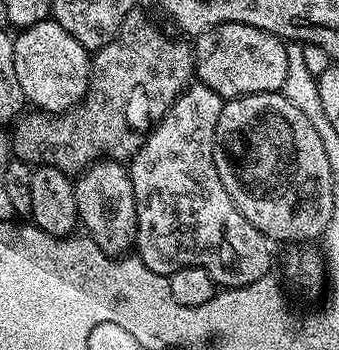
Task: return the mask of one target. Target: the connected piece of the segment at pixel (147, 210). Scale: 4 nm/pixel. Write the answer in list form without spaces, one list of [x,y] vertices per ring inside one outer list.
[[[191,83],[176,98],[172,107],[157,125],[146,135],[137,153],[130,158],[128,168],[132,179],[132,191],[136,195],[136,256],[154,273],[169,275],[184,267],[200,267],[208,271],[215,286],[239,289],[256,283],[271,272],[274,253],[270,238],[266,237],[240,211],[235,209],[224,183],[220,183],[220,171],[216,171],[214,158],[214,128],[220,119],[224,98],[212,87]]]

